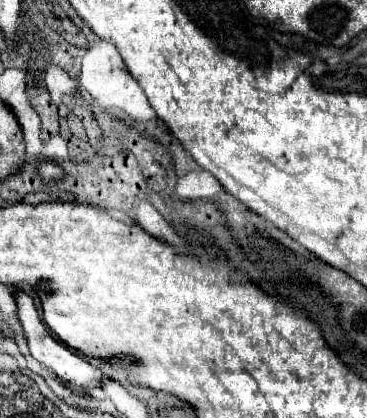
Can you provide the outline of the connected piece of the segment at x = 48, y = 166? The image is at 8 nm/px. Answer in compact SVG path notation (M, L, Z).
M43 163L43 165L39 165L39 175L45 179L51 179L51 181L57 181L63 177L63 171L61 171L61 167L57 167L53 163Z

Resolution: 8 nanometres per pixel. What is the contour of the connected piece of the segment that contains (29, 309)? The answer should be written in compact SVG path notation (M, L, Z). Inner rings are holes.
M17 291L15 295L15 303L17 303L17 315L19 315L19 323L23 325L23 333L27 337L27 343L29 343L29 351L31 355L43 363L45 367L49 367L67 387L71 387L73 391L85 391L85 387L99 387L101 385L101 375L103 371L97 369L93 363L89 363L85 357L81 355L75 355L69 347L65 347L65 343L61 343L59 339L55 339L49 329L45 327L45 323L41 321L39 313L37 313L37 307L33 305L33 297L27 295L25 291Z

